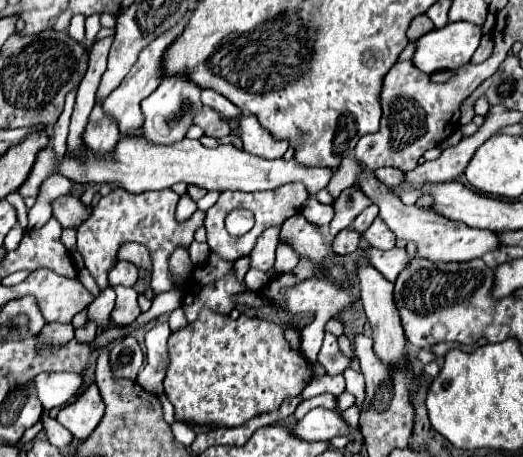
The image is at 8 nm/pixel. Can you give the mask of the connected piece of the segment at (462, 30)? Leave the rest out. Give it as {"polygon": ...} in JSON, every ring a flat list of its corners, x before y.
{"polygon":[[468,21,448,23,442,29,434,29,416,41,414,65,424,73,458,69,470,61,480,45,482,27]]}

